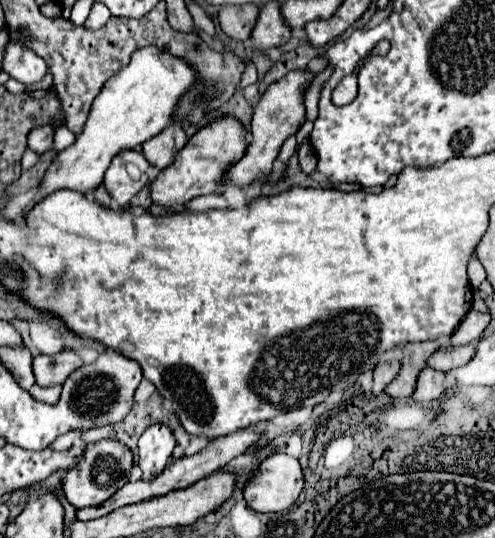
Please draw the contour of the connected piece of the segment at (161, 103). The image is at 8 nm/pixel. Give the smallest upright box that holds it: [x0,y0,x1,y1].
[26,46,196,212]

